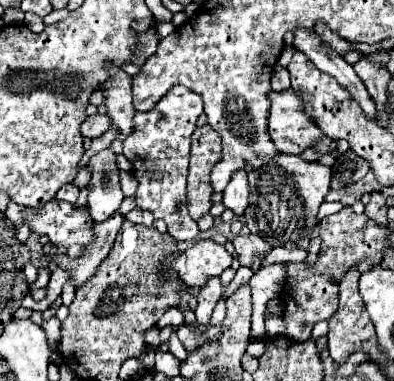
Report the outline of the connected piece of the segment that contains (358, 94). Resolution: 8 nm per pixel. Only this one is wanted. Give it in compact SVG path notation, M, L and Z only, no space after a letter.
M297 30L297 32L295 32L295 42L293 42L293 46L295 46L299 52L303 52L321 72L333 76L333 78L349 92L349 96L361 106L363 114L365 114L369 120L377 122L377 108L375 108L375 102L373 102L373 98L367 94L365 84L363 84L361 78L355 74L355 70L353 70L351 64L347 64L337 52L329 50L329 48L321 42L321 38L319 38L317 34L311 34L311 32L307 32L307 30Z

